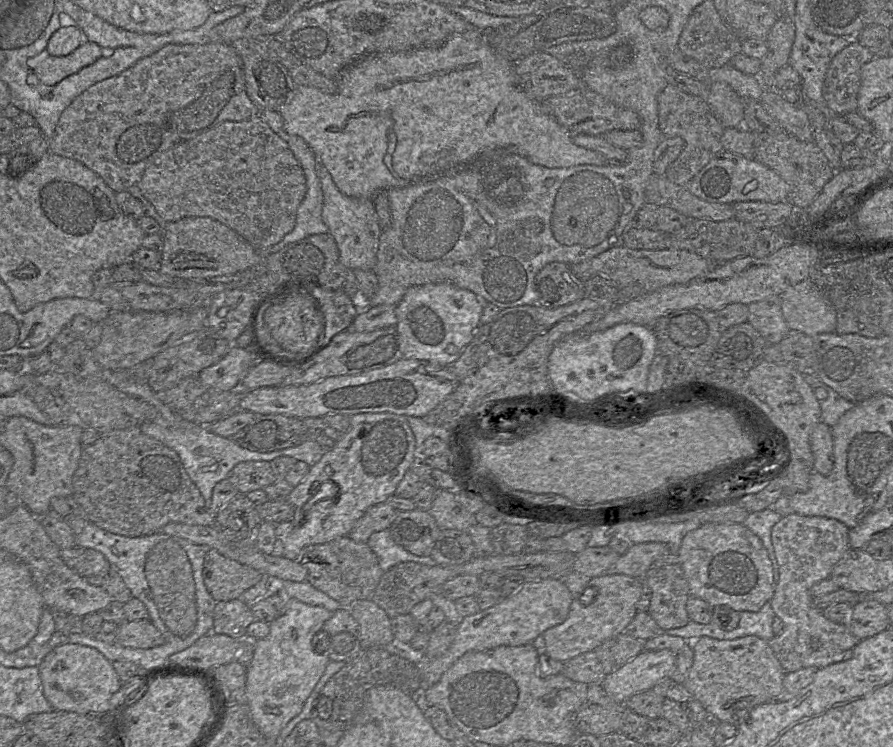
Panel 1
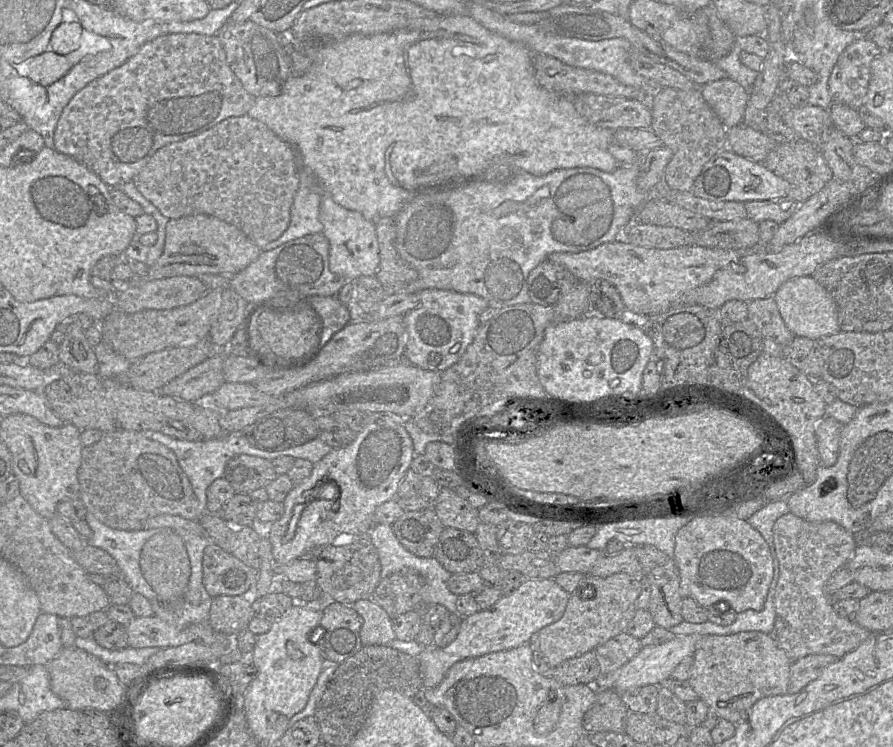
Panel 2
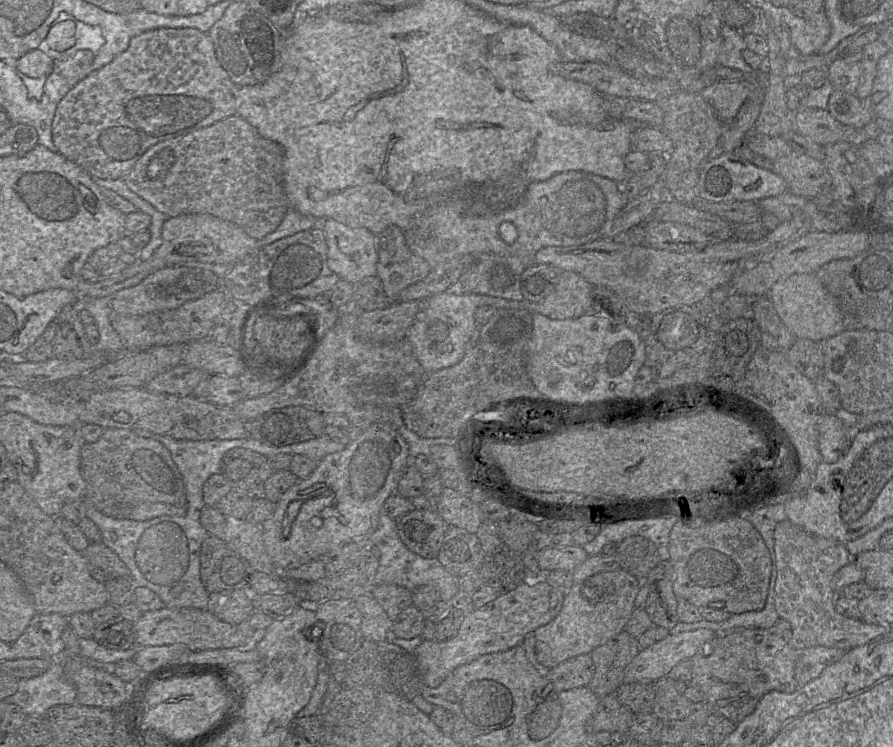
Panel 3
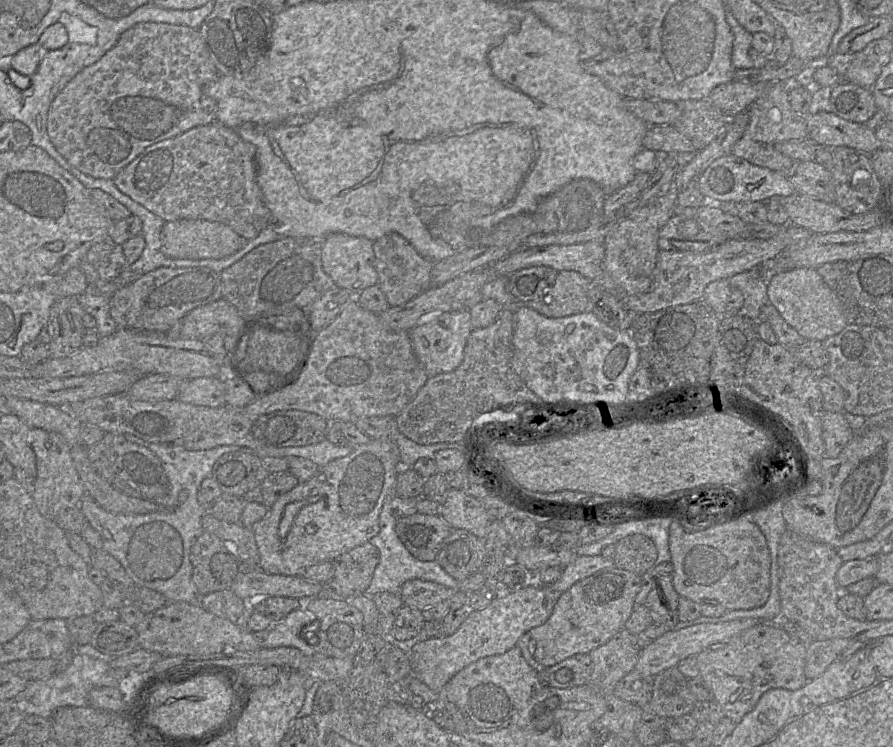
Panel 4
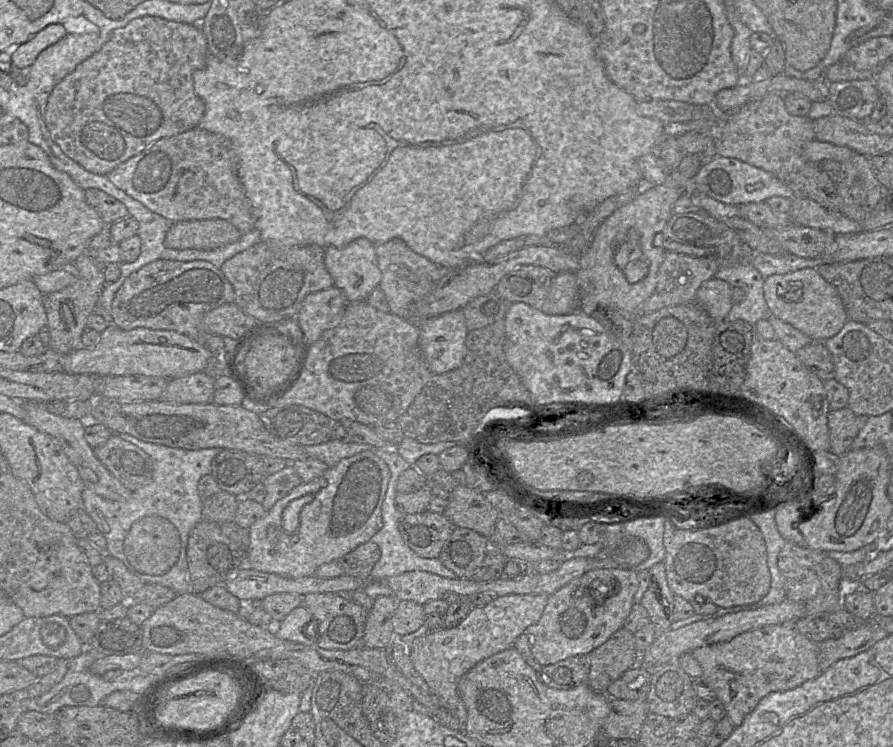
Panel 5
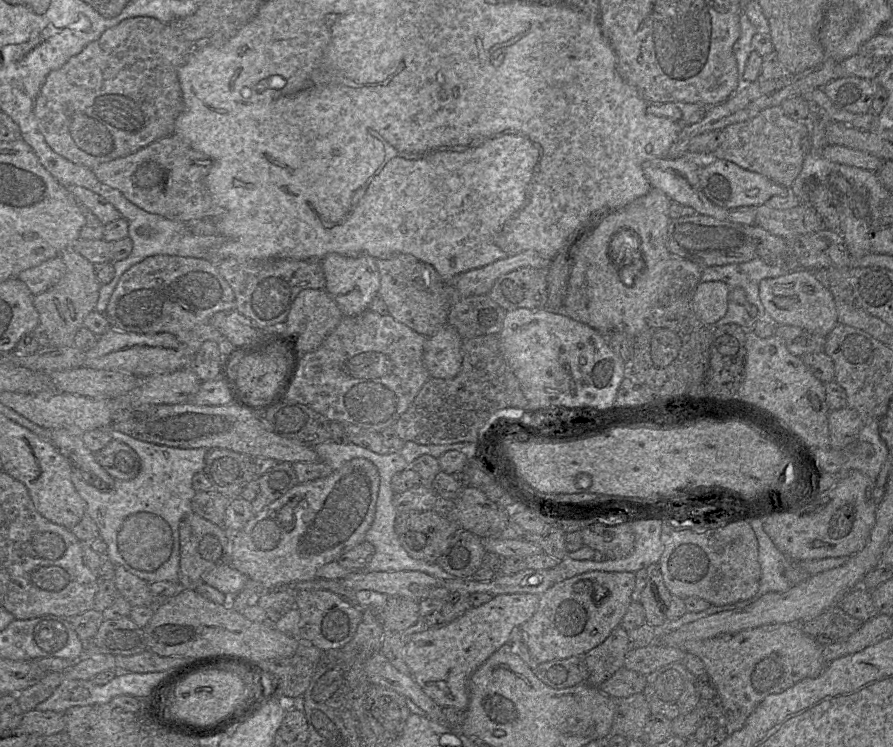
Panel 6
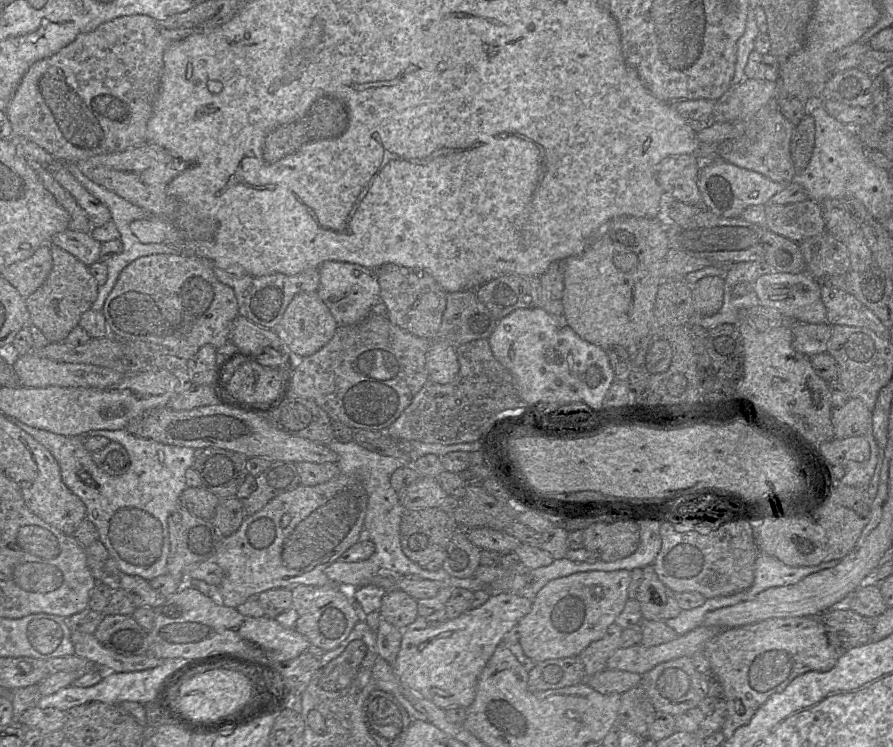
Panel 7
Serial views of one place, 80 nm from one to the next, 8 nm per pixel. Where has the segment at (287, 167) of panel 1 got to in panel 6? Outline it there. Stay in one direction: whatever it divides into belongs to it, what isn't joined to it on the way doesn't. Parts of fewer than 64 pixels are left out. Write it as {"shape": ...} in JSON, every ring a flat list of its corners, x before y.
{"shape":[[172,134,128,156,102,163,93,173,101,183,119,190,139,208,169,220,188,222,214,218,214,204,205,183,211,165,208,155]]}

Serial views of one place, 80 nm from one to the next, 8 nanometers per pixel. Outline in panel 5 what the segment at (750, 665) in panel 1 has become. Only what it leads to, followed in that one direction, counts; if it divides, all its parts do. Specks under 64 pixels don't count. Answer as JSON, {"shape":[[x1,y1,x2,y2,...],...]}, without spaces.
{"shape":[[791,624,759,627,741,633,729,641,696,648,691,654,702,668,702,677,724,705,726,717,734,728,742,724,745,716,752,712,767,694,791,690,821,673,817,659,817,645,796,631]]}

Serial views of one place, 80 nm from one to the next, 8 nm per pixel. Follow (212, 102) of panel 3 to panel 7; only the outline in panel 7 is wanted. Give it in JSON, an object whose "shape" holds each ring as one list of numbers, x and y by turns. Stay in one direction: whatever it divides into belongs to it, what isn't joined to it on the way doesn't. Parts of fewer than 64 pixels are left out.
{"shape":[[146,15,122,16,102,23,91,32,79,34,73,42,54,55,32,64,21,79,5,111,12,126,13,137,33,142,48,152,55,160,65,163,77,163,92,156,122,152,146,144,146,129,160,85,163,55,170,42,173,41,167,40,162,35,158,21]]}

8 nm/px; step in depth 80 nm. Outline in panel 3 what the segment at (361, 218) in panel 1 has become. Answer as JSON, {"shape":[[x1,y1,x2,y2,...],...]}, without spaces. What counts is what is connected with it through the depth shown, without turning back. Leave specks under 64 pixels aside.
{"shape":[[334,219,321,222,328,246,327,265,341,280,357,284,366,277,377,275,378,237,366,228,351,228]]}

